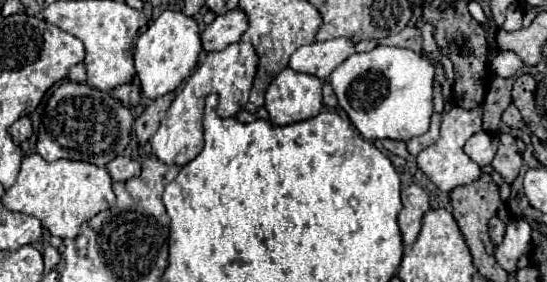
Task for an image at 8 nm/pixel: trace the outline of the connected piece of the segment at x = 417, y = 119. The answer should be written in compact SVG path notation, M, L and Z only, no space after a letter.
M397 46L357 52L331 72L329 84L339 106L367 140L391 138L407 142L429 130L433 114L433 64L421 52Z

